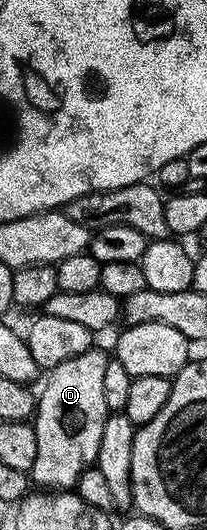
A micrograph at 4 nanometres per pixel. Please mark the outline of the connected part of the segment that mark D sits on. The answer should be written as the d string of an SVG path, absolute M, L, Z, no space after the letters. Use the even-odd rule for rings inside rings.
M91 348L80 352L80 356L72 356L72 360L64 360L64 364L56 364L54 370L45 375L46 383L42 386L42 394L37 395L36 409L32 425L36 432L36 464L28 472L28 477L35 487L46 492L70 492L77 487L80 476L91 469L97 460L100 440L104 433L104 424L108 411L104 400L104 372L111 359L99 348Z

